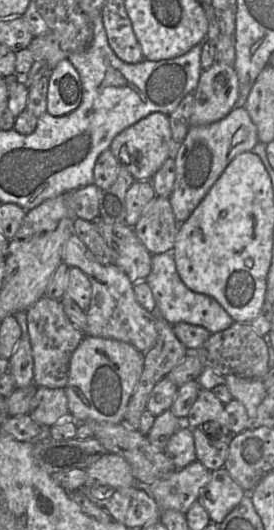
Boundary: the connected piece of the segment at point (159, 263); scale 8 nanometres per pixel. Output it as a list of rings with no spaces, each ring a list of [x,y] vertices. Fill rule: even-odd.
[[[171,252],[152,255],[152,268],[145,281],[152,291],[158,314],[170,325],[185,322],[204,327],[212,334],[227,329],[235,322],[214,298],[186,287]]]

